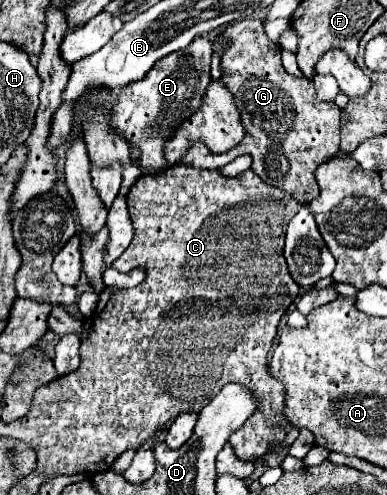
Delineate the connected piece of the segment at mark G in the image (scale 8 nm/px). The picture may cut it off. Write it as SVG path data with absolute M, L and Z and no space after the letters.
M242 19L234 25L228 25L224 29L224 35L230 37L232 43L224 49L222 55L222 79L228 85L228 89L234 93L236 105L242 113L246 135L240 141L240 145L220 154L211 153L203 142L196 141L178 161L178 165L184 163L196 169L222 169L226 163L234 161L236 155L250 155L254 159L252 171L256 171L256 175L260 175L264 183L286 191L298 203L310 203L318 195L318 187L314 179L316 167L324 163L324 159L334 157L340 147L340 109L336 107L334 101L320 101L316 97L312 79L294 77L284 71L280 63L280 47L276 43L270 43L260 19Z

